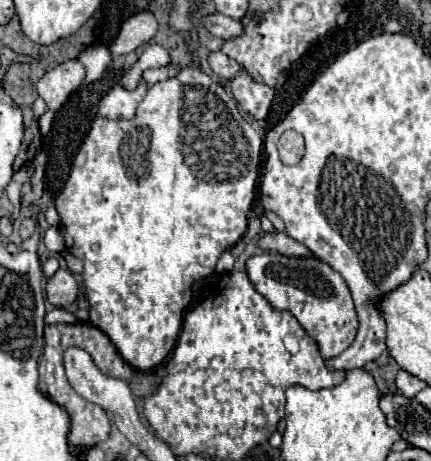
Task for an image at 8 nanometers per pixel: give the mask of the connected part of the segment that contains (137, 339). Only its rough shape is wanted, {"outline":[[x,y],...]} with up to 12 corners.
{"outline":[[186,66],[98,116],[56,208],[138,370],[242,238],[262,136]]}

